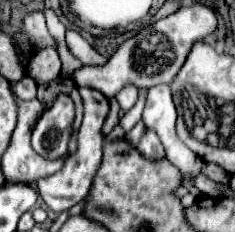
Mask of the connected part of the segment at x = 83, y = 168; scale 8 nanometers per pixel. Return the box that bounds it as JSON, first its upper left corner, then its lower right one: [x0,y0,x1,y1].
[36,86,108,214]

